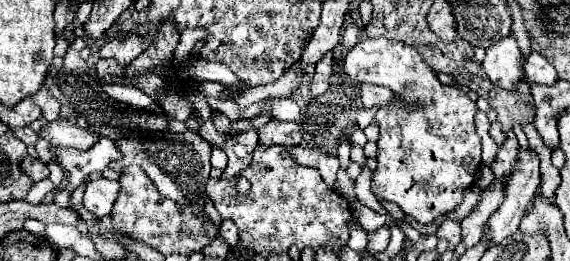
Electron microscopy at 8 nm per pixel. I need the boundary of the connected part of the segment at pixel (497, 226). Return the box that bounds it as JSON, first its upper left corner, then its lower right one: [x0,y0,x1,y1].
[489,151,539,245]

